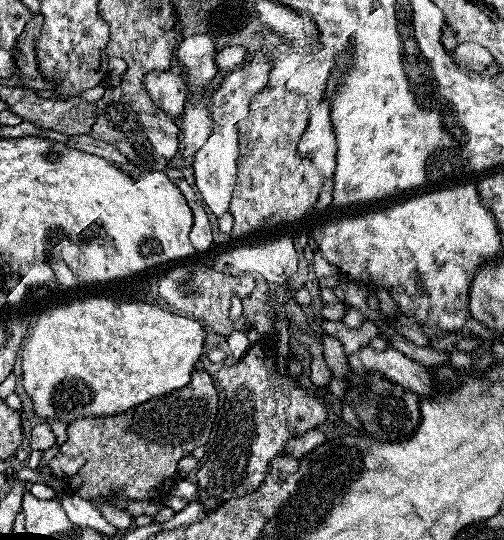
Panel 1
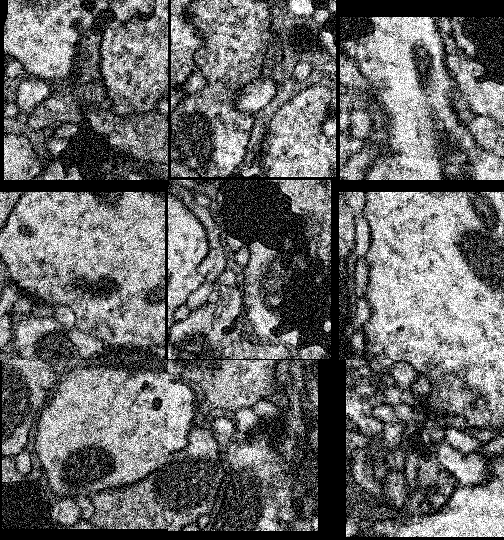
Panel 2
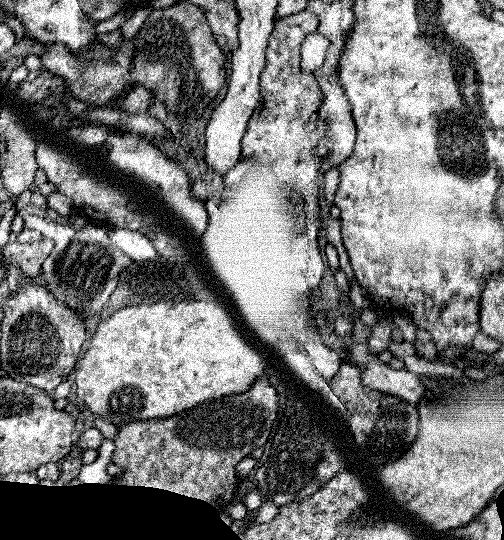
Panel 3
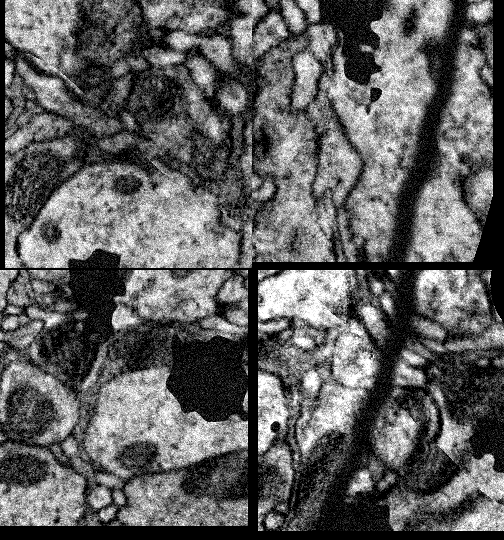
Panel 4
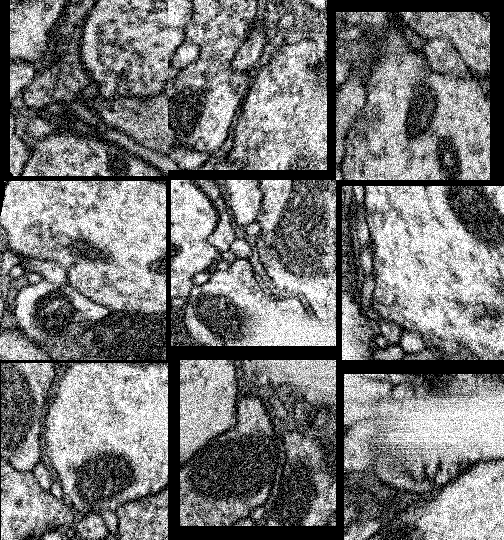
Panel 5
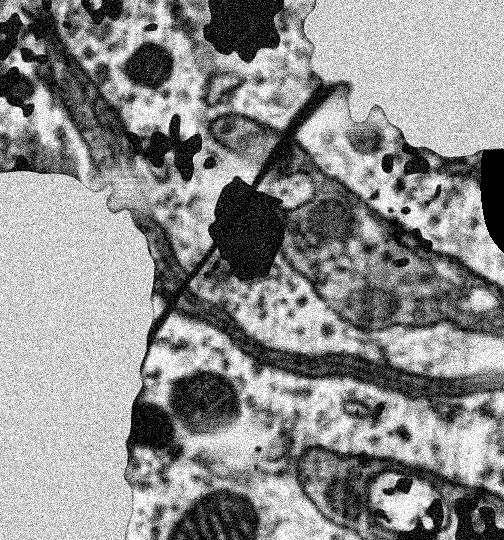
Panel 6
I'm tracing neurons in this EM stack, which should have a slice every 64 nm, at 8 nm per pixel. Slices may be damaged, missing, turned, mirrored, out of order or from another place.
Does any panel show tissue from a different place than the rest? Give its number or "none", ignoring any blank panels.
6

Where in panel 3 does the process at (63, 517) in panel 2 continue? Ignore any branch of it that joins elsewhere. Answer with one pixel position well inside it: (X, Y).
(93, 438)

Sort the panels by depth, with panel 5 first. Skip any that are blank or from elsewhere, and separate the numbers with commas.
5, 2, 1, 3, 4

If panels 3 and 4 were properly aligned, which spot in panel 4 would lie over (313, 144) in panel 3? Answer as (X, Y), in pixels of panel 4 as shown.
(322, 172)

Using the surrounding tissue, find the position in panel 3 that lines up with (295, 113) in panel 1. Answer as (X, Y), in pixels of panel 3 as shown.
(312, 81)

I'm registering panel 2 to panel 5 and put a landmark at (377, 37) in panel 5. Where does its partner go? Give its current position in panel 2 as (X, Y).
(412, 102)

